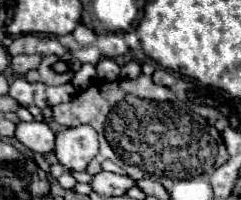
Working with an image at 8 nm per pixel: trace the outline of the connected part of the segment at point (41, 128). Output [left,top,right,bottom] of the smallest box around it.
[16,123,54,155]

